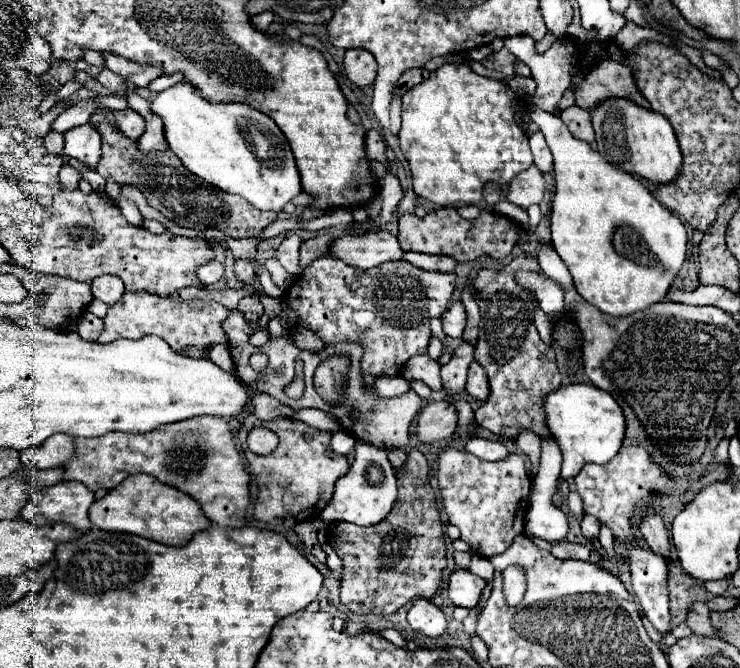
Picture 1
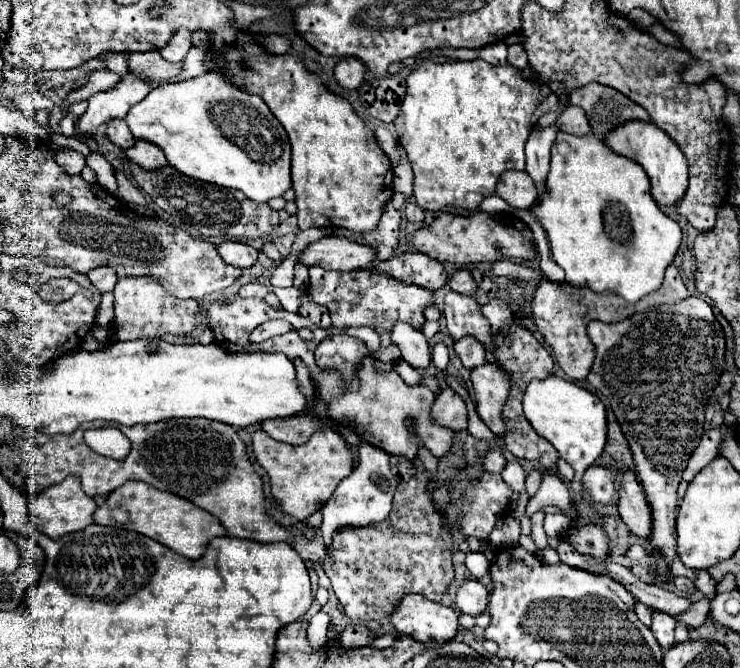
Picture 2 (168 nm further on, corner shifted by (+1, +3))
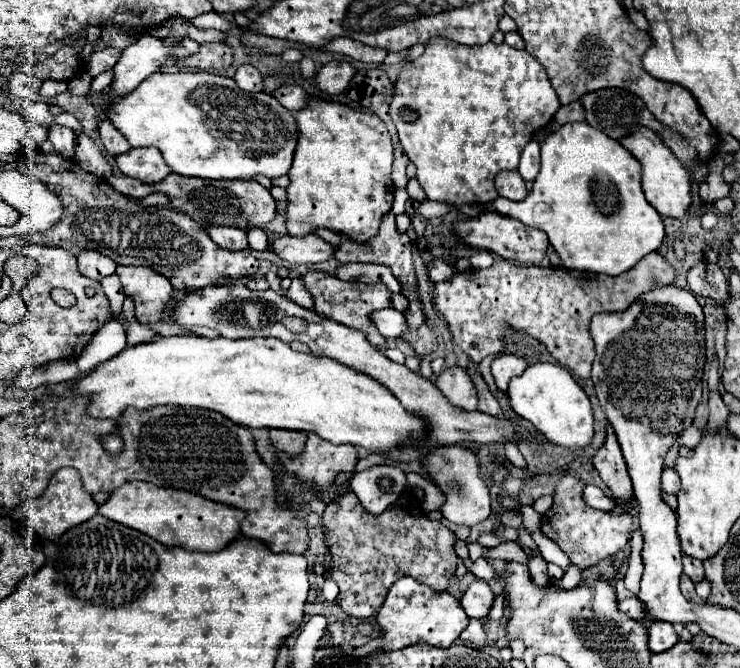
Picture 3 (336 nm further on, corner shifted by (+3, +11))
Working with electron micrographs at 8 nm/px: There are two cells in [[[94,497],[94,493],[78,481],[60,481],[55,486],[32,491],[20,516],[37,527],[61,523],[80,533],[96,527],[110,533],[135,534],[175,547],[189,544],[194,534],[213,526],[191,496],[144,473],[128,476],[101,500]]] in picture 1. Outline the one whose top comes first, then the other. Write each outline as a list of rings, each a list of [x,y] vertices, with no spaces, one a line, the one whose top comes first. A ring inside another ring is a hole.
[[[144,473],[128,476],[104,498],[95,500],[89,508],[89,519],[99,530],[135,534],[175,547],[189,544],[194,534],[213,526],[191,496]]]
[[[60,481],[55,486],[32,491],[28,502],[22,508],[20,516],[37,527],[61,523],[83,533],[93,528],[93,524],[90,523],[89,519],[89,508],[95,502],[94,497],[94,493],[78,481]]]

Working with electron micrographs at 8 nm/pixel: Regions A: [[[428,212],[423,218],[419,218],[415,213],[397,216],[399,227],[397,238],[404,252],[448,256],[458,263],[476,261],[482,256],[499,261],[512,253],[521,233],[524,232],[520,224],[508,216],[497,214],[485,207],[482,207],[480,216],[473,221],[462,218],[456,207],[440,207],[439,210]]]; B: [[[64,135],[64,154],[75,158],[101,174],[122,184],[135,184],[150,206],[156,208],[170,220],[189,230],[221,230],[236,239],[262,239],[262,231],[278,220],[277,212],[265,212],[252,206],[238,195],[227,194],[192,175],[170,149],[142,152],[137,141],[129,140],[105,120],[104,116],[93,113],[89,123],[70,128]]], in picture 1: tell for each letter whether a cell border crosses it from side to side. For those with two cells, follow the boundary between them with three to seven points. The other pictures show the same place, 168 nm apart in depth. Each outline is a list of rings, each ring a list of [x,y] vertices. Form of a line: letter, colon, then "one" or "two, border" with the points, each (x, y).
A: one
B: two, border (88, 123), (91, 123), (100, 134), (100, 158), (93, 167)

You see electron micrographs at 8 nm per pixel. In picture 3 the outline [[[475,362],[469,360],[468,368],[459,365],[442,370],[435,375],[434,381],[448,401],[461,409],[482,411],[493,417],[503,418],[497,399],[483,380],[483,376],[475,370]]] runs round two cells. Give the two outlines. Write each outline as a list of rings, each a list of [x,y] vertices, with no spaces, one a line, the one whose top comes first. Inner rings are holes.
[[[469,360],[466,371],[468,371],[469,375],[473,378],[478,392],[477,410],[485,412],[487,415],[492,415],[493,417],[503,418],[504,413],[501,411],[502,407],[499,406],[497,399],[492,395],[491,390],[483,380],[483,376],[475,370],[475,366],[475,362]]]
[[[457,364],[453,365],[435,375],[434,381],[451,404],[465,410],[477,410],[478,392],[466,369]]]

